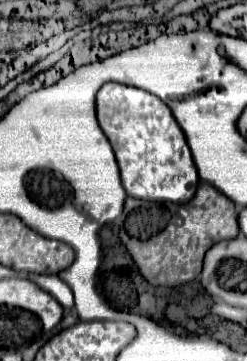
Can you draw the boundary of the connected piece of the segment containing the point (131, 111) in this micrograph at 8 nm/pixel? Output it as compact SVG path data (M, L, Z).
M106 83L96 95L96 113L114 149L122 187L130 197L158 203L188 203L194 197L198 173L190 147L170 109L158 97L130 85Z

